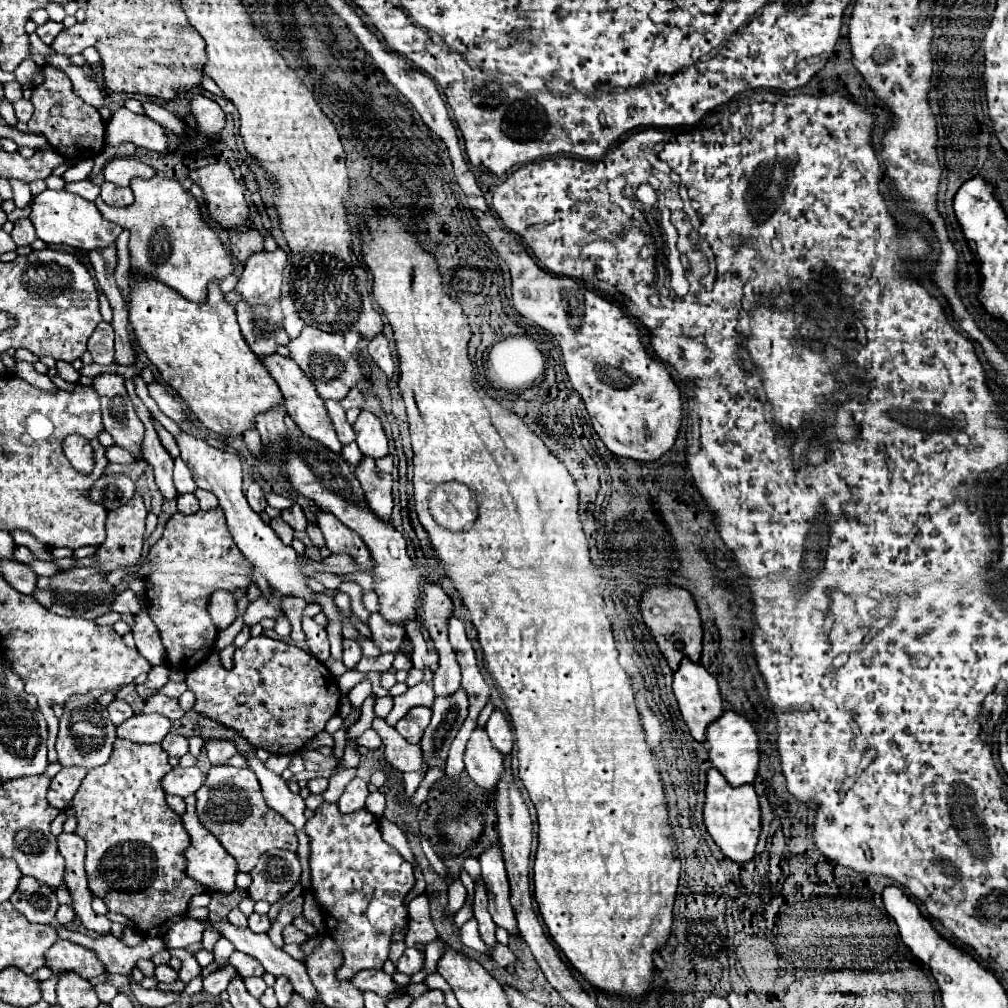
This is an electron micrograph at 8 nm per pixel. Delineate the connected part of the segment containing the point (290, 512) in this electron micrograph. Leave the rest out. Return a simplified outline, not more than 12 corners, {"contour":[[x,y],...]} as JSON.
{"contour":[[299,505],[281,511],[295,531],[305,531],[307,519]]}

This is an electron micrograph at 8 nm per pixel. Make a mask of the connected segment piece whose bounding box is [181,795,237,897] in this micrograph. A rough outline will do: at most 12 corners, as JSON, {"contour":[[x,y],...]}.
{"contour":[[195,795],[181,817],[187,875],[209,897],[235,891],[235,859],[197,821]]}

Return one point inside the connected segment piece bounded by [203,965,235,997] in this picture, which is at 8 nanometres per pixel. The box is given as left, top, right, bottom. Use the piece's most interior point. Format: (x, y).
(216, 983)

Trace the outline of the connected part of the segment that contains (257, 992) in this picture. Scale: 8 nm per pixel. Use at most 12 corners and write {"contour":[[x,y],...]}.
{"contour":[[247,977],[245,987],[261,997],[267,989],[263,977]]}

